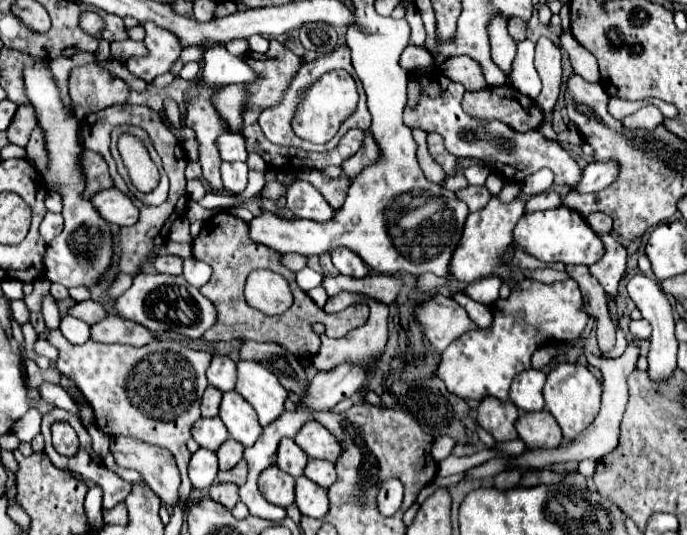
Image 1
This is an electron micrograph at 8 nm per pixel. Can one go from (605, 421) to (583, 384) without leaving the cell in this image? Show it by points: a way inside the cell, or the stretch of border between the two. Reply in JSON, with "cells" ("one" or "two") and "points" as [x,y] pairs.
{"cells":"two","points":[[564,442],[574,440],[598,415],[602,395],[601,384]]}

